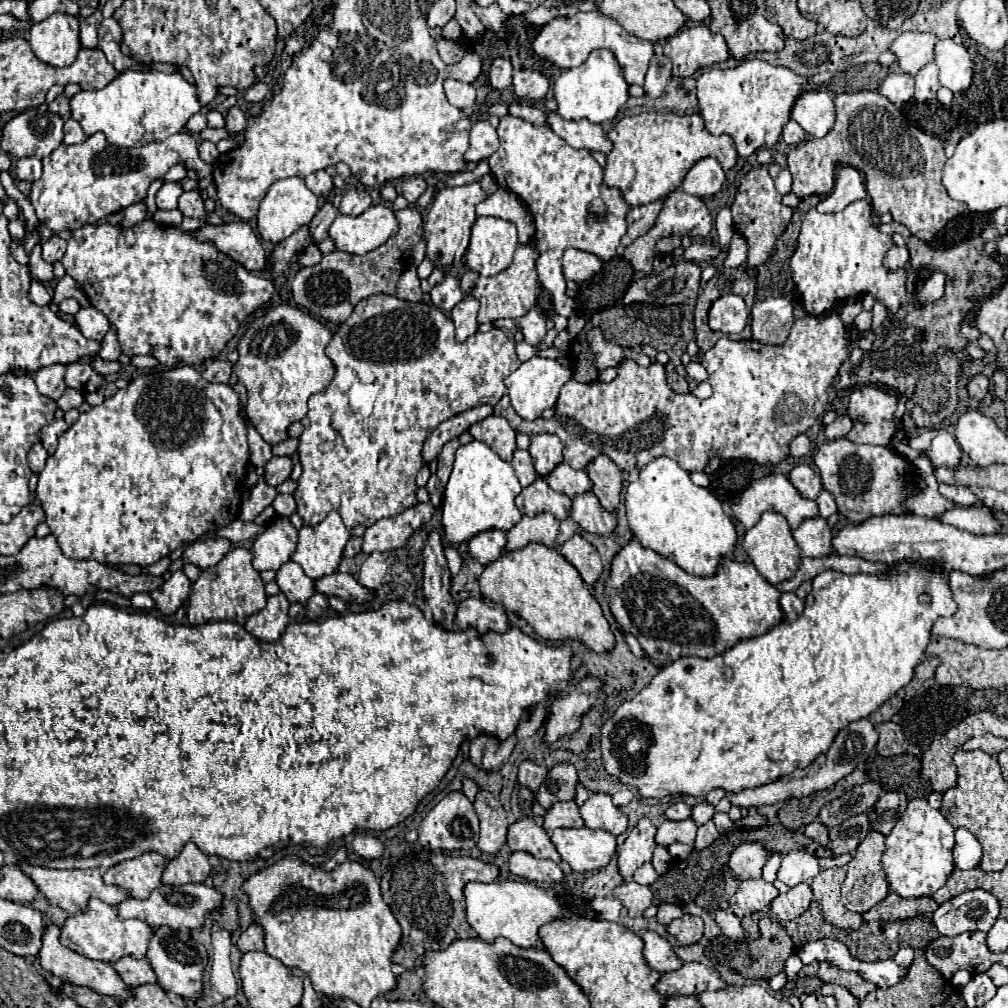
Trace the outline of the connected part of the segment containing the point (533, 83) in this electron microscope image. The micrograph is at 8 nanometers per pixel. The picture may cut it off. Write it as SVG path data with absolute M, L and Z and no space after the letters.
M537 70L513 72L513 92L521 100L541 100L549 92L549 78Z

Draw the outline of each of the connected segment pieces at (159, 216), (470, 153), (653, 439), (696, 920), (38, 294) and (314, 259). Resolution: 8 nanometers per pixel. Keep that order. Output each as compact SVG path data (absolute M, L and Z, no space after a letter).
M157 210L155 212L155 216L153 216L153 220L157 222L157 224L163 224L163 226L177 226L177 224L181 224L181 220L183 220L183 214L181 212L173 212L173 210Z
M481 120L471 128L471 144L469 144L469 150L465 152L465 160L467 162L487 160L497 148L499 148L497 130L489 122Z
M839 314L829 316L805 316L795 320L787 342L777 346L759 344L755 340L729 340L719 338L717 344L705 352L701 364L709 372L709 380L713 386L713 396L709 400L699 400L693 394L675 394L665 376L665 366L659 362L651 362L647 368L623 360L617 368L619 376L605 384L605 382L577 382L569 380L559 394L555 404L555 416L551 420L537 418L533 422L519 418L509 398L503 396L495 406L495 414L505 416L515 432L525 432L529 436L555 432L563 442L563 456L571 468L583 470L595 456L605 454L609 456L621 470L643 468L657 456L669 456L687 472L701 472L709 458L723 456L725 460L731 458L749 458L757 464L779 464L789 454L789 442L807 432L813 422L825 412L828 403L828 390L833 384L833 378L839 372L839 366L849 356L849 340L847 330Z
M683 914L681 918L673 920L667 926L669 934L673 934L677 938L677 944L681 946L689 946L701 940L703 936L703 920L699 916L691 916L691 914Z
M33 282L29 288L29 300L37 306L47 306L51 302L51 296L47 294L47 290L41 282Z
M309 244L309 246L299 254L299 258L297 258L297 262L299 262L301 266L313 266L313 264L317 264L319 260L321 260L321 252L319 252L317 244Z

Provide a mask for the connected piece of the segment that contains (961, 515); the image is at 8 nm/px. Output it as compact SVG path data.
M979 502L973 506L955 504L953 508L937 516L937 520L945 524L957 524L961 530L967 530L971 534L997 534L1001 530L997 514Z

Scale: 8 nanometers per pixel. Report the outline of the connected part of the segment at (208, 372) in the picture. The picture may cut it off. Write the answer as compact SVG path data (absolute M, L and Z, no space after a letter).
M207 360L203 378L209 382L229 382L231 378L231 362L227 360Z

